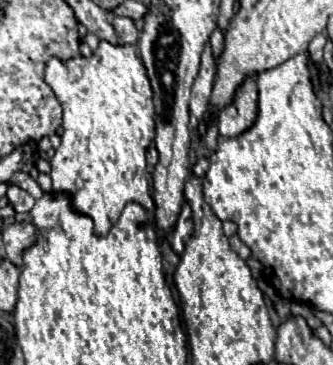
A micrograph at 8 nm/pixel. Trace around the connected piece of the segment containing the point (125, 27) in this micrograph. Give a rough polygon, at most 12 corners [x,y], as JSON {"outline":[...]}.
{"outline":[[113,18],[113,28],[121,44],[137,42],[137,28],[131,18]]}

